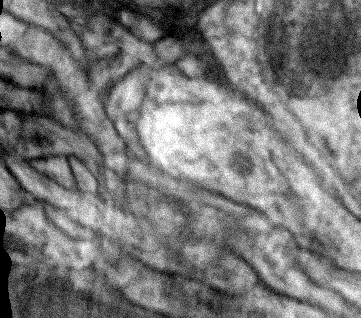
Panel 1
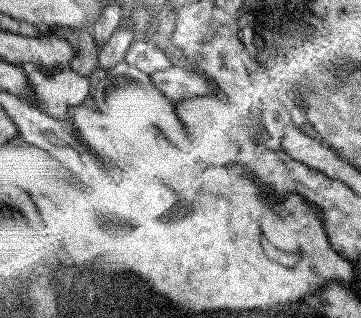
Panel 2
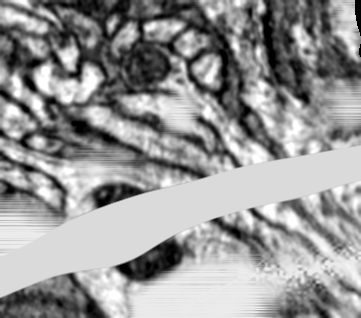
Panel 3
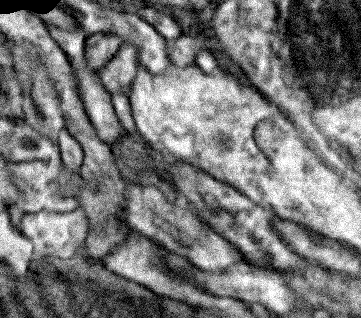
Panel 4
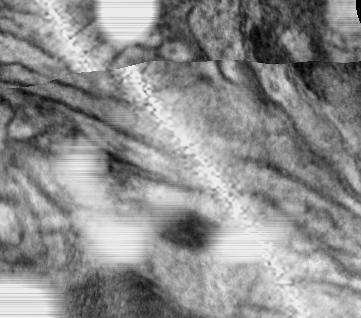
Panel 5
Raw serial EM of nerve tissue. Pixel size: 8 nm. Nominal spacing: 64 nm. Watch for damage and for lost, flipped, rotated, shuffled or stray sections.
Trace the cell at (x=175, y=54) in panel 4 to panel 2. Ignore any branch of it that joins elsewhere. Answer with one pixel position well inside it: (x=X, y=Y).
(x=176, y=83)

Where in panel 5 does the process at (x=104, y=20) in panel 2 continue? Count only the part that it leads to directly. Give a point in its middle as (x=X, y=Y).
(x=91, y=36)

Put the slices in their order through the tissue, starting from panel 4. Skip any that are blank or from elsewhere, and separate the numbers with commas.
4, 1, 5, 3, 2

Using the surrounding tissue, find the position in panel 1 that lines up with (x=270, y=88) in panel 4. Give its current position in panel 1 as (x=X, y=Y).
(x=249, y=85)

